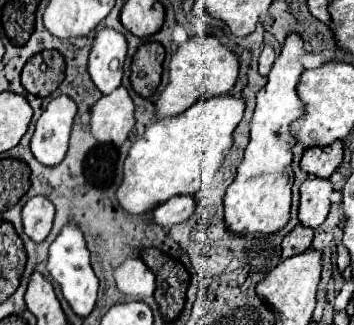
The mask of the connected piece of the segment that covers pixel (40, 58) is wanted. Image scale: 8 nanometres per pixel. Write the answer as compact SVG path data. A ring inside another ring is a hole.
M42 51L28 59L22 69L22 85L28 93L48 97L64 79L66 61L60 51Z

